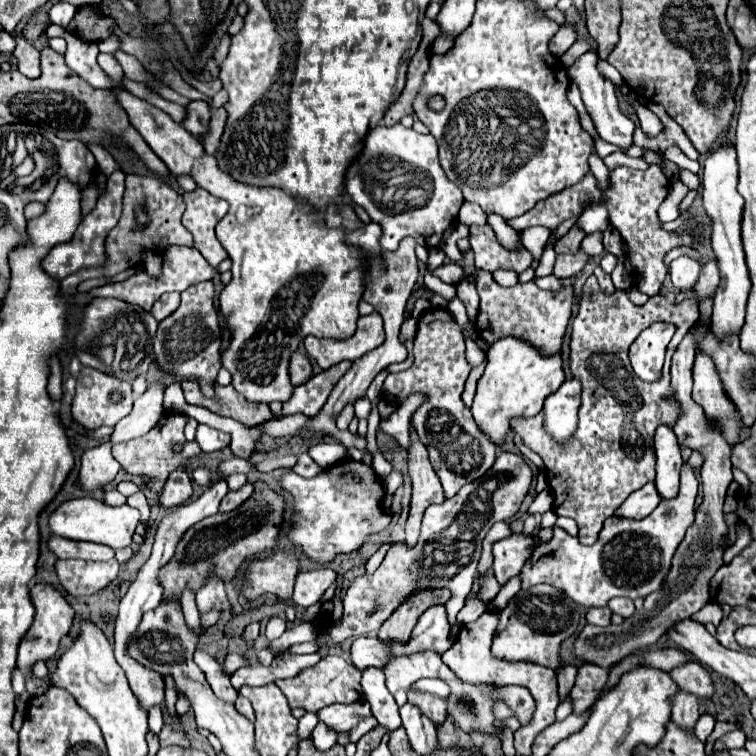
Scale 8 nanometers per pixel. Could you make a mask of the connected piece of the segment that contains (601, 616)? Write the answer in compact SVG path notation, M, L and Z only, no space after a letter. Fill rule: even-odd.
M588 608L588 612L586 612L588 624L594 624L594 626L608 626L610 616L612 616L612 612L608 608Z

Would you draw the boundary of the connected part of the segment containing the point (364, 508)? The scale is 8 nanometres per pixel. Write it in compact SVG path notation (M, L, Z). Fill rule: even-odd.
M342 460L338 466L328 468L320 476L310 478L310 480L298 476L291 469L290 472L286 472L282 476L282 486L294 496L294 510L296 510L296 514L292 516L294 528L290 532L290 540L296 546L300 546L300 548L310 544L310 554L308 556L314 562L326 564L336 554L350 554L360 544L364 544L370 534L382 532L390 524L390 516L386 516L382 512L382 506L380 506L382 496L384 496L384 482L382 482L382 478L376 478L374 470L364 466L364 464L362 464L362 474L354 474L354 472L350 472L350 464L354 464L354 460Z

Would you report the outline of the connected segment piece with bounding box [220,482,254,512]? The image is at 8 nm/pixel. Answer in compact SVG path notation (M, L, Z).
M246 482L240 490L228 492L228 494L224 496L222 504L220 504L220 512L230 512L230 510L238 508L238 506L252 494L252 490L254 490L254 484L252 484L252 482Z

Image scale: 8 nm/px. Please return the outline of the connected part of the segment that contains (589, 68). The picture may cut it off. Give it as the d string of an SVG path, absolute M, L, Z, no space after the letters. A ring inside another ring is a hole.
M586 52L582 54L570 68L568 68L568 76L572 82L578 84L580 88L580 94L582 94L582 100L586 104L586 110L596 126L596 132L602 140L610 142L610 144L616 144L620 148L628 148L632 144L632 132L634 132L634 122L628 120L620 108L618 108L618 98L616 98L616 86L602 78L600 72L596 70L596 52Z

